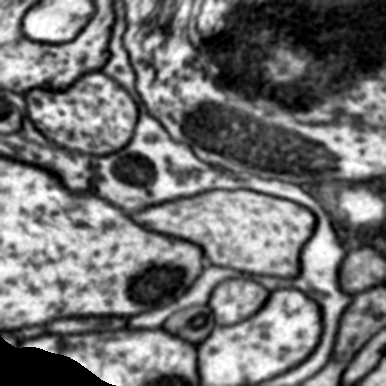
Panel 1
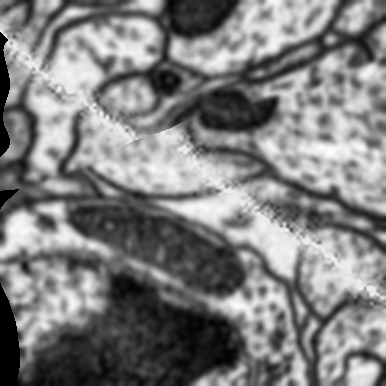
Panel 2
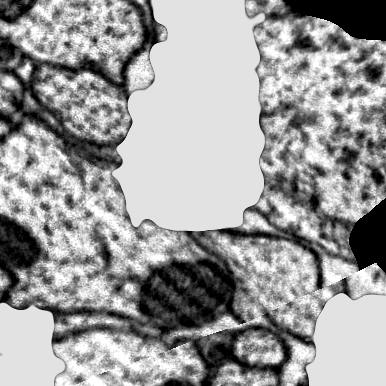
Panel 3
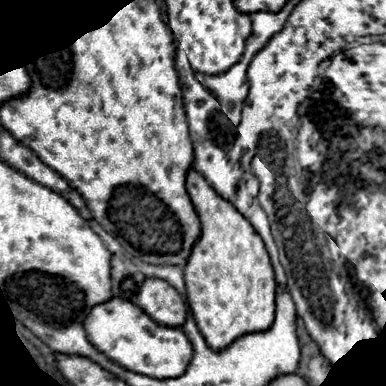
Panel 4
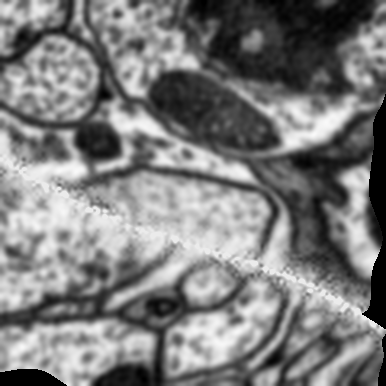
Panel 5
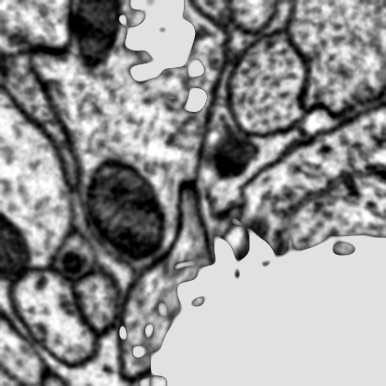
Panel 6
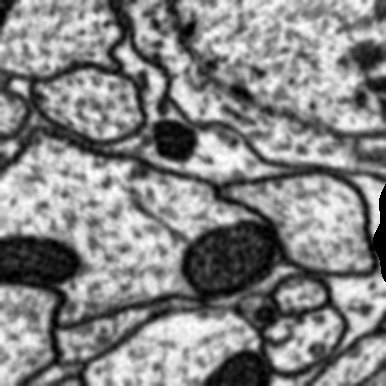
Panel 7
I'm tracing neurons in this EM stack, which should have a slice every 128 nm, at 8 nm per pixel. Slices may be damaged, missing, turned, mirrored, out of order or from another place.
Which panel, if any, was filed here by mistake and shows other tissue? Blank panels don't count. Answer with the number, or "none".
none

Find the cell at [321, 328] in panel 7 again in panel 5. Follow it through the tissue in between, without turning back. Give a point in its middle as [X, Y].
[211, 339]

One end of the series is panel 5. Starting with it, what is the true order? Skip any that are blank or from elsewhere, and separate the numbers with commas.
5, 1, 2, 4, 6, 7, 3

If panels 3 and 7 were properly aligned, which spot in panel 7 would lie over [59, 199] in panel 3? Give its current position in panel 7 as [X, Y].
[99, 203]

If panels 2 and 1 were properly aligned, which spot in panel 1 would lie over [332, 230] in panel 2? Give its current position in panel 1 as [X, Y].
[87, 149]

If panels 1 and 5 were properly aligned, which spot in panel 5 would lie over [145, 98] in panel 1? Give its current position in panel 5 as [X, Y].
[111, 65]

